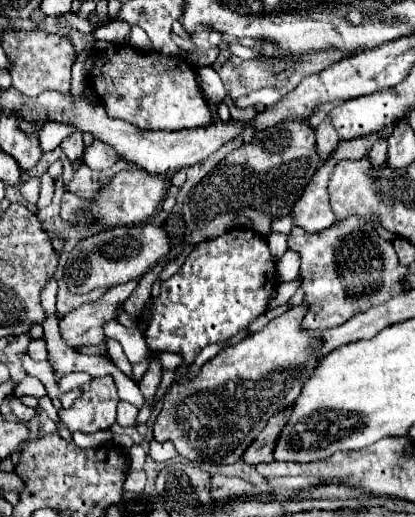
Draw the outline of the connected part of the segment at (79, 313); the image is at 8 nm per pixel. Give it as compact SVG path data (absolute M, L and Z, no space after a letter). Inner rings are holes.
M144 275L124 283L124 285L114 285L108 289L98 301L86 303L78 307L76 311L68 313L66 317L60 319L60 333L68 345L74 349L80 349L80 345L100 345L104 339L102 325L108 321L116 319L116 311L124 305L124 301L130 297L130 293L136 289Z

